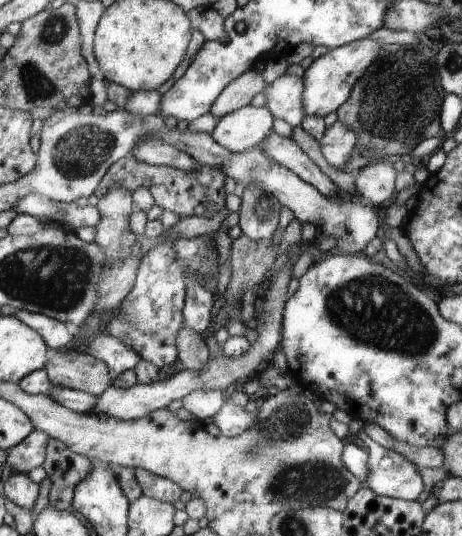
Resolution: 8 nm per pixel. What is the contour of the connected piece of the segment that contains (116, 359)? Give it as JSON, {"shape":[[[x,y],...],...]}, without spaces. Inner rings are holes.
{"shape":[[[92,333],[88,348],[83,351],[89,355],[104,360],[111,369],[113,380],[125,370],[133,370],[141,362],[141,355],[126,342],[113,335]]]}

